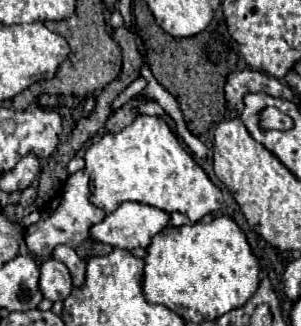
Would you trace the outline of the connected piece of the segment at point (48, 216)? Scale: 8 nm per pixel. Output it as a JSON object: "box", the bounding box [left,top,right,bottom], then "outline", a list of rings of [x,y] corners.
{"box":[26,170,106,258],"outline":[[[78,170],[74,174],[68,176],[66,184],[64,184],[64,192],[60,196],[58,202],[46,206],[42,212],[40,212],[40,220],[32,226],[28,226],[26,230],[26,246],[28,250],[38,256],[38,258],[50,258],[52,256],[52,250],[58,246],[58,244],[64,244],[64,246],[70,246],[70,248],[78,248],[88,236],[90,236],[90,228],[98,222],[104,220],[106,212],[102,208],[96,208],[90,200],[90,190],[88,190],[88,174],[84,170]]]}

